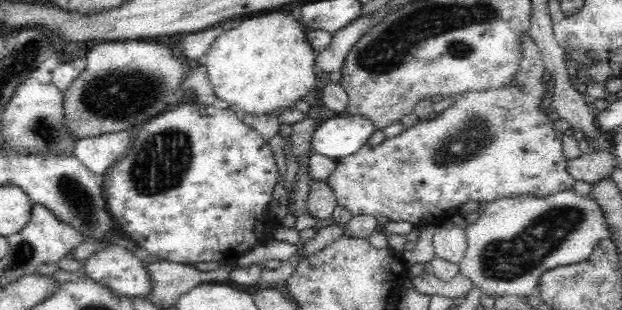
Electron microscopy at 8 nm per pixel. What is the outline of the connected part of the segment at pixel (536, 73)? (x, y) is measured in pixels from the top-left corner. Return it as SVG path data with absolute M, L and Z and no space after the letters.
M521 34L518 38L519 42L521 42L521 61L519 70L515 73L515 82L512 85L501 86L499 89L475 90L471 91L471 93L461 93L461 97L457 97L457 103L451 109L442 111L435 121L433 119L426 120L425 122L420 121L419 125L412 126L411 129L404 130L395 137L385 138L381 145L371 147L365 144L359 151L337 158L336 168L324 181L331 187L331 192L335 195L337 205L345 207L353 216L371 215L371 217L375 218L381 216L391 221L407 221L407 223L418 227L419 225L427 226L446 222L448 218L458 212L458 207L463 205L463 203L467 203L467 201L479 201L480 203L487 204L503 196L527 195L545 197L559 191L572 189L574 187L574 179L567 173L566 161L568 159L561 152L562 134L554 129L554 123L547 121L547 117L541 111L539 113L535 111L535 107L537 107L537 103L541 101L541 95L543 95L543 87L539 85L539 77L545 71L542 54L539 52L537 45L531 40L529 34Z

